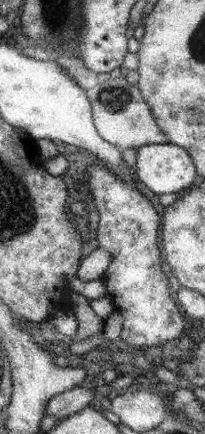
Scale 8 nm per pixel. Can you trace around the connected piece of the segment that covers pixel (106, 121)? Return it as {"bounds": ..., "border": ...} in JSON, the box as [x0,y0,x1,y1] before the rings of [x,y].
{"bounds":[85,77,168,150],"border":[[[110,77],[102,83],[97,82],[85,93],[90,103],[94,129],[102,141],[120,150],[168,143],[165,135],[157,128],[138,87],[127,82],[125,78]]]}

